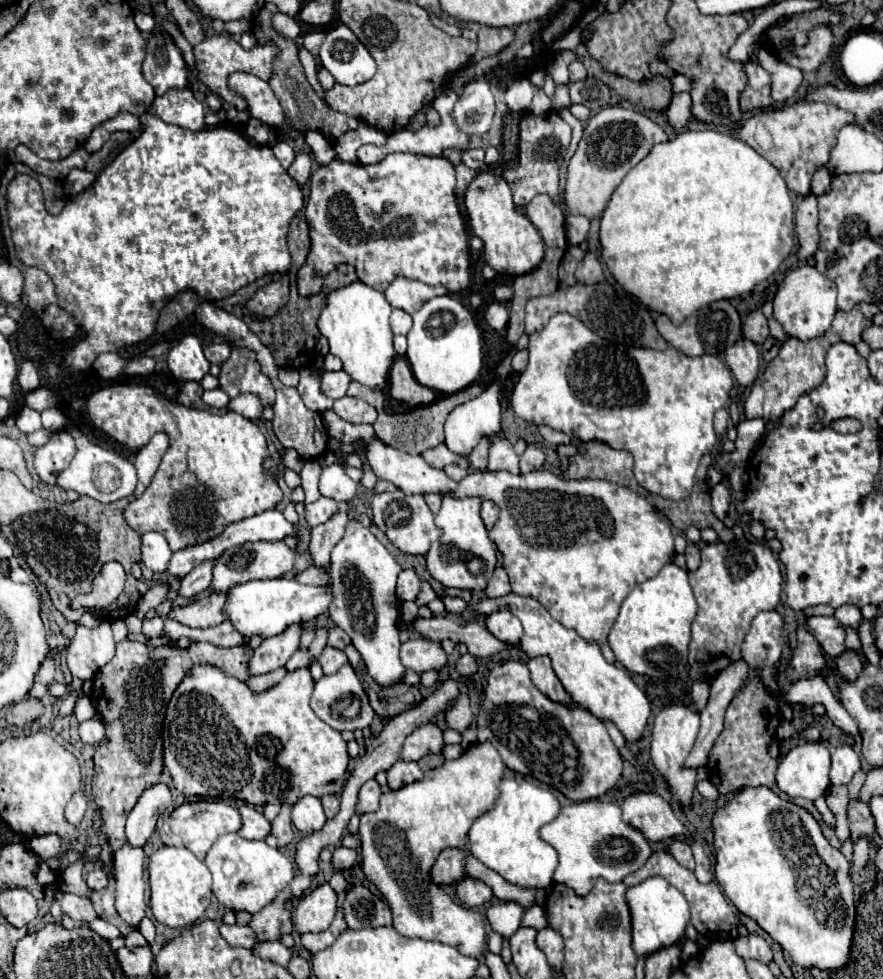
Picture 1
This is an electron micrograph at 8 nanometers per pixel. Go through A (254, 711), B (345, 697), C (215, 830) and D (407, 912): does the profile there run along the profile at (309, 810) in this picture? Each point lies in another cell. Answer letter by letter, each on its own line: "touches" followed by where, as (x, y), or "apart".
A: touches (305, 795)
B: apart
C: apart
D: apart

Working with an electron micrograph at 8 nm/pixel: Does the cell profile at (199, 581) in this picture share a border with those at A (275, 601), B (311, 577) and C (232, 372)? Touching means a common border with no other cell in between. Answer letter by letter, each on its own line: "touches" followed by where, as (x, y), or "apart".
A: apart
B: apart
C: apart

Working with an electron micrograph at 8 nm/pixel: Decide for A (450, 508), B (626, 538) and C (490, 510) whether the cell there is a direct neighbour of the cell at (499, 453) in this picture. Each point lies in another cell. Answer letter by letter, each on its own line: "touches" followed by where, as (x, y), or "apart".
A: apart
B: touches (503, 470)
C: apart

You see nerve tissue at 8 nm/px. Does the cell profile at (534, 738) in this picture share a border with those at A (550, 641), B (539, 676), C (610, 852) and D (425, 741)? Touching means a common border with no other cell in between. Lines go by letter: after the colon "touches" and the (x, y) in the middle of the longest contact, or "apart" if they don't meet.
A: touches (588, 711)
B: touches (542, 692)
C: touches (579, 801)
D: apart

